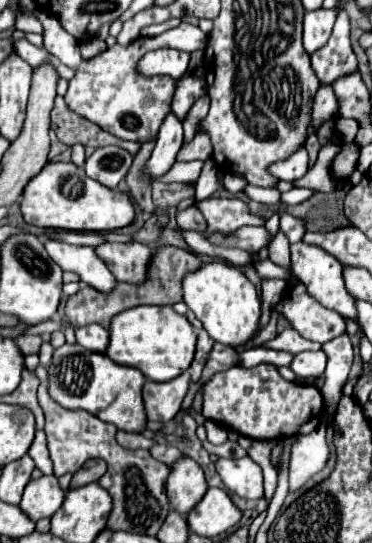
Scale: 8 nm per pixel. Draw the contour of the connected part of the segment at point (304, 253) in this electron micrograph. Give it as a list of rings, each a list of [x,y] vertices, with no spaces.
[[[294,243],[290,245],[292,251],[292,273],[300,279],[300,283],[306,285],[308,293],[326,309],[338,311],[342,317],[354,319],[354,297],[346,293],[344,281],[342,281],[342,265],[336,257],[326,253],[324,249],[306,245],[306,243]]]

